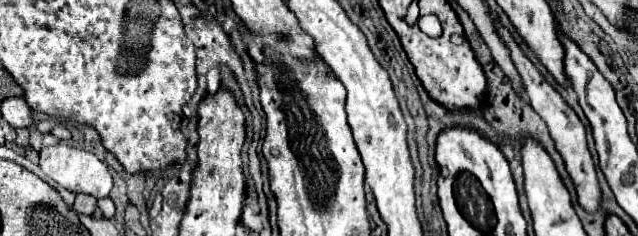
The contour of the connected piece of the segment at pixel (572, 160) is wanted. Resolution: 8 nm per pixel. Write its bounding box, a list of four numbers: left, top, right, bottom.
[493,16,601,214]

